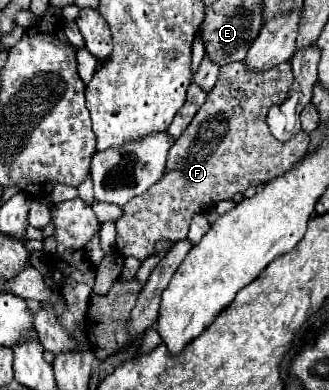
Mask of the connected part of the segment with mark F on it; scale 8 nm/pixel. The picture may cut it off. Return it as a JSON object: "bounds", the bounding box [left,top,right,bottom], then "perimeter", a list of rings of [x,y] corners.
{"bounds":[115,61,309,259],"perimeter":[[[245,61],[241,63],[227,63],[219,69],[219,79],[215,87],[209,91],[207,101],[201,105],[189,127],[183,135],[173,143],[167,155],[167,167],[161,181],[157,181],[145,195],[131,199],[123,207],[123,217],[115,223],[117,227],[117,253],[123,257],[137,257],[145,259],[153,255],[153,245],[161,239],[169,239],[177,243],[179,239],[187,237],[191,217],[201,213],[223,199],[231,199],[235,193],[243,193],[249,185],[261,185],[271,177],[285,173],[293,167],[309,147],[309,133],[303,129],[293,135],[289,141],[277,141],[267,127],[267,111],[271,105],[281,105],[281,99],[289,93],[293,85],[293,69],[289,61],[283,61],[267,71],[251,71]]]}

